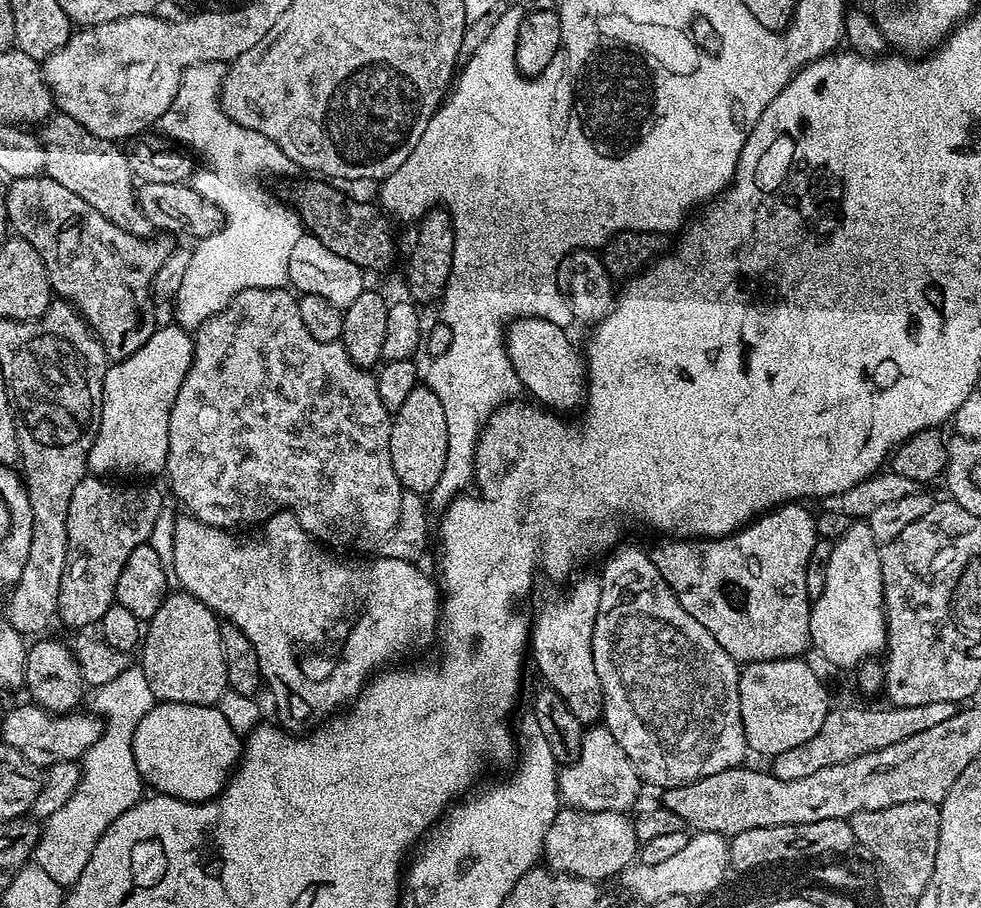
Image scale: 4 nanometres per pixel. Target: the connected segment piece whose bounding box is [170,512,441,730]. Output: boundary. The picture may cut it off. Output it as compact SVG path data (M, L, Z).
M275 512L269 520L264 521L263 524L259 525L258 530L253 531L256 532L253 536L240 536L244 534L237 534L235 531L229 530L227 528L215 528L214 526L210 526L206 522L202 522L201 520L195 520L193 516L189 516L187 514L180 514L176 516L176 525L174 526L174 558L172 559L172 563L170 565L171 571L174 573L174 580L176 580L181 589L183 591L188 592L194 598L198 598L201 602L205 604L206 607L209 608L210 611L216 613L217 617L223 618L229 625L234 626L238 630L242 630L242 634L246 634L246 638L250 638L250 646L254 646L254 650L258 654L258 666L260 667L260 674L263 680L263 683L266 685L266 688L269 688L272 691L272 696L276 699L276 712L280 715L279 723L283 725L285 729L288 730L300 730L303 724L311 725L313 721L312 719L316 719L316 722L323 721L325 718L333 715L341 706L347 705L349 702L356 699L359 696L360 691L364 689L364 685L368 683L370 677L381 671L385 667L384 664L387 660L392 660L396 656L396 652L412 652L415 648L424 648L428 643L435 641L438 636L438 621L440 619L440 600L438 597L438 588L434 583L433 577L432 580L427 576L426 573L423 572L422 569L416 568L417 566L413 561L410 560L399 560L398 558L386 558L382 555L377 555L375 557L376 560L368 560L372 558L348 558L352 560L343 560L343 555L337 554L335 551L329 550L325 545L321 544L318 540L313 540L311 534L301 524L298 522L298 518L292 512Z

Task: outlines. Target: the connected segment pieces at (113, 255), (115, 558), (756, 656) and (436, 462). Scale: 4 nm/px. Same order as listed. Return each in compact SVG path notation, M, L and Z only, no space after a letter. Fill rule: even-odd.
M45 174L12 180L8 185L6 206L11 231L15 235L21 236L26 242L30 242L30 246L34 246L34 250L38 250L38 254L42 254L42 262L46 266L46 274L48 275L48 280L52 283L53 293L59 299L68 301L83 316L84 321L92 329L92 333L99 338L109 361L125 360L126 358L130 358L130 354L134 354L134 350L142 350L142 346L146 346L146 338L150 338L150 334L154 334L158 327L156 312L152 309L152 302L154 303L153 284L155 282L155 272L158 271L159 267L166 262L168 256L173 252L174 244L170 242L172 240L168 238L162 238L166 240L156 240L157 238L144 239L127 233L126 230L122 230L121 227L116 226L114 222L110 222L109 218L103 217L97 210L94 210L85 199L78 197L71 190L66 190L66 187L59 185L54 178Z
M91 474L85 475L82 482L78 482L78 487L74 489L74 494L70 498L70 510L66 514L66 538L68 539L68 553L66 554L66 570L62 574L62 586L58 590L58 620L59 623L69 624L73 630L88 630L90 626L99 625L102 614L106 614L106 610L110 610L110 606L116 603L116 587L118 586L118 578L122 574L122 566L126 566L126 558L130 558L130 553L136 547L148 543L150 534L154 530L154 522L158 522L158 514L162 514L162 510L166 506L164 496L155 488L152 482L113 482L108 478L101 478Z
M800 502L781 504L728 536L664 538L656 549L651 549L658 574L666 578L682 610L686 610L690 618L702 622L702 626L714 634L714 642L741 665L763 660L791 660L809 651L812 605L806 590L806 566L818 537L815 515L804 508L807 507Z
M417 386L410 390L406 402L398 406L392 416L390 426L390 462L394 462L394 474L398 476L401 489L421 494L431 494L434 486L438 486L438 478L442 478L442 466L446 464L446 414L442 414L442 402L438 402L438 394L427 386Z

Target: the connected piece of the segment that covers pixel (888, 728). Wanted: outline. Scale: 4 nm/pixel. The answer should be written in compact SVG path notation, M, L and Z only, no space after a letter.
M926 702L926 706L883 706L884 708L836 708L828 713L826 722L822 722L822 730L810 738L810 742L802 742L802 746L790 746L790 750L782 750L782 754L771 757L770 771L773 776L783 780L807 778L825 766L838 766L838 762L850 762L850 758L858 758L862 754L870 754L870 750L882 750L882 746L894 746L894 742L902 742L902 738L910 738L910 734L922 734L930 730L930 726L938 726L946 722L946 718L954 718L958 705L954 702Z

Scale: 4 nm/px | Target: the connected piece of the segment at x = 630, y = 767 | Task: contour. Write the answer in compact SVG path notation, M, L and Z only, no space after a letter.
M592 726L585 731L578 758L559 769L558 783L561 801L567 807L587 812L627 813L642 789L634 762L630 762L630 758L626 758L626 750L618 746L618 738L603 726Z

